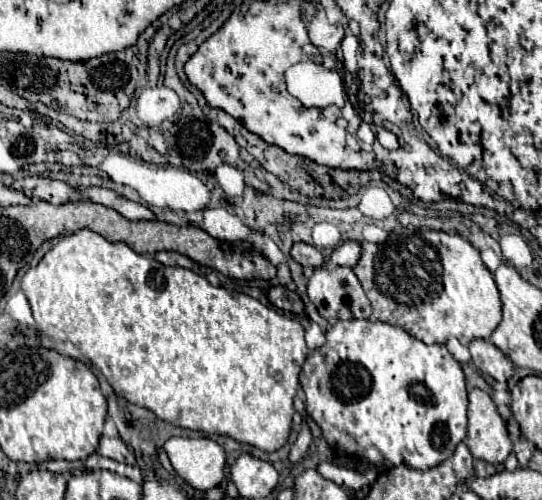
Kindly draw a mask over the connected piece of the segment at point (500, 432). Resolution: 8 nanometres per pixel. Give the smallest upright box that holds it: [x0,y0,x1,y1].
[463,390,512,464]

